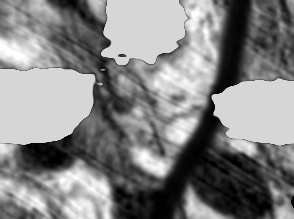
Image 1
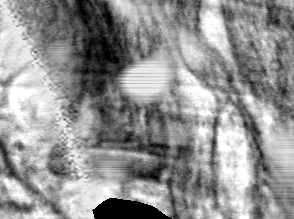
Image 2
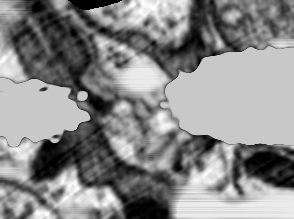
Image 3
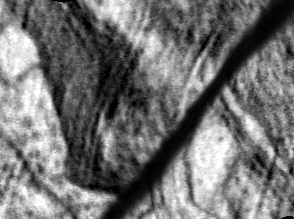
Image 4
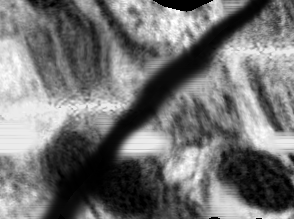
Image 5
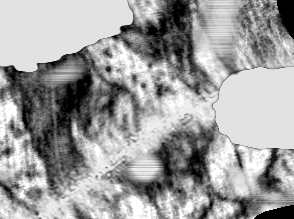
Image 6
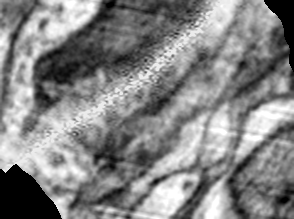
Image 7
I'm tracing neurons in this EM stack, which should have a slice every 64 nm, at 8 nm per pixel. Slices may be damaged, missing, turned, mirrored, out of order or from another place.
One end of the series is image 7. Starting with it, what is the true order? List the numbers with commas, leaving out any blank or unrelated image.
7, 2, 4, 6, 3, 5, 1

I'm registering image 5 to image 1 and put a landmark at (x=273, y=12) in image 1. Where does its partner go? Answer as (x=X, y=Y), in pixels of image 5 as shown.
(x=278, y=19)

